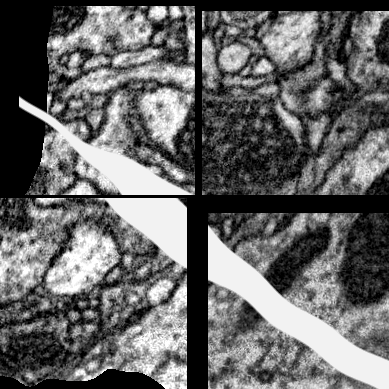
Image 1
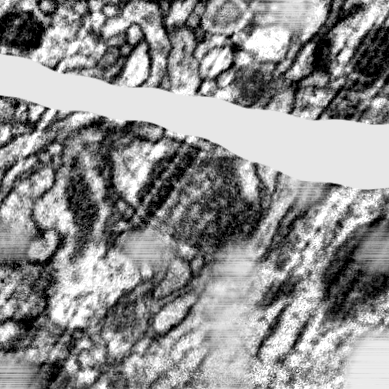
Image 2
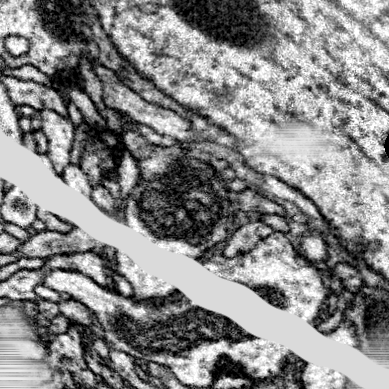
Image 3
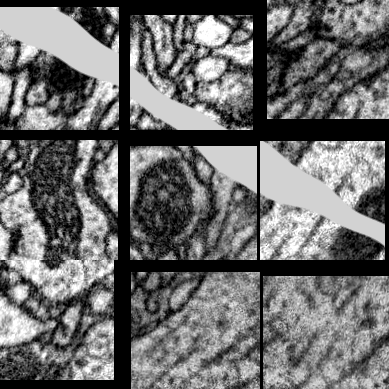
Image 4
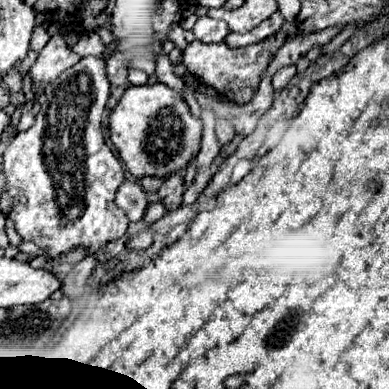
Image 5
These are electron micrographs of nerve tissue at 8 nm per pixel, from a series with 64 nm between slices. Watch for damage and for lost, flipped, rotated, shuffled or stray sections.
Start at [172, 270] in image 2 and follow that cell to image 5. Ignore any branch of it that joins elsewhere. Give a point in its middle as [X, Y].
[171, 194]

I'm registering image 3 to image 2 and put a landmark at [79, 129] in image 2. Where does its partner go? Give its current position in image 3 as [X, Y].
[116, 338]

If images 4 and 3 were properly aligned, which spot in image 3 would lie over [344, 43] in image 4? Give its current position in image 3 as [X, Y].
[68, 53]

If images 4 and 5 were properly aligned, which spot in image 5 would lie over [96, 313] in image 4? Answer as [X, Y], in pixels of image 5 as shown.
[106, 277]

